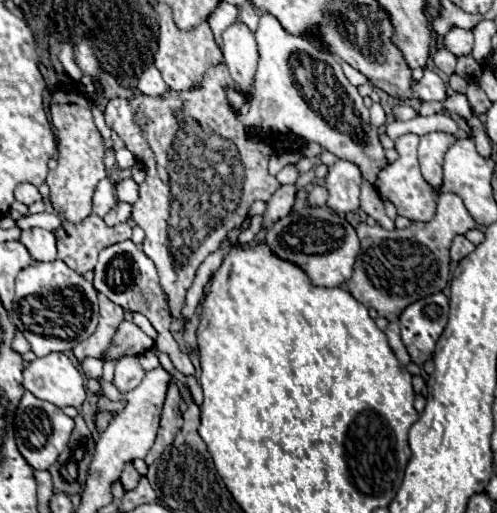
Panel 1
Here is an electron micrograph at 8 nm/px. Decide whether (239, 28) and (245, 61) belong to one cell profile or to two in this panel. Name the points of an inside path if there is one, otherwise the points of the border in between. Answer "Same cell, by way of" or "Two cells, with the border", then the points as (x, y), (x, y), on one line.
Same cell, by way of (243, 45)

